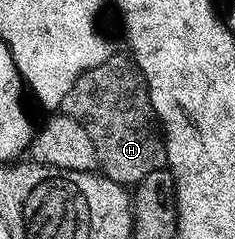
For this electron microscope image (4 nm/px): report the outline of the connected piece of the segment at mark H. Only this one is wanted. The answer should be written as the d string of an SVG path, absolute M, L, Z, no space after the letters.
M113 55L106 62L86 70L78 78L78 82L74 82L73 92L66 94L62 108L67 115L74 116L76 121L84 125L86 134L90 134L90 142L94 142L99 171L114 182L135 186L142 178L146 178L146 174L154 174L159 168L165 167L168 155L164 149L163 131L151 107L145 106L141 100L148 91L148 83L144 81L144 75L135 63L127 55L124 56Z

